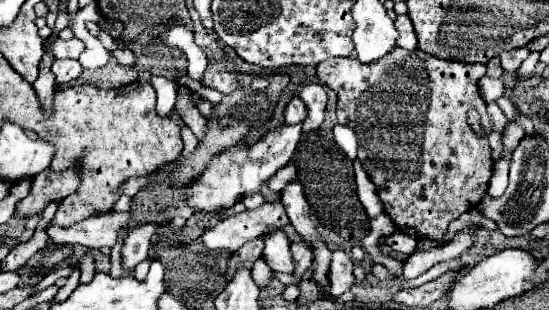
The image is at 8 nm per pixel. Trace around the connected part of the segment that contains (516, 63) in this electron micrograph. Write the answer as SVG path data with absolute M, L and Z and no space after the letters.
M528 48L510 50L510 52L500 54L500 66L502 66L502 70L504 70L504 72L516 72L528 54L530 54Z

